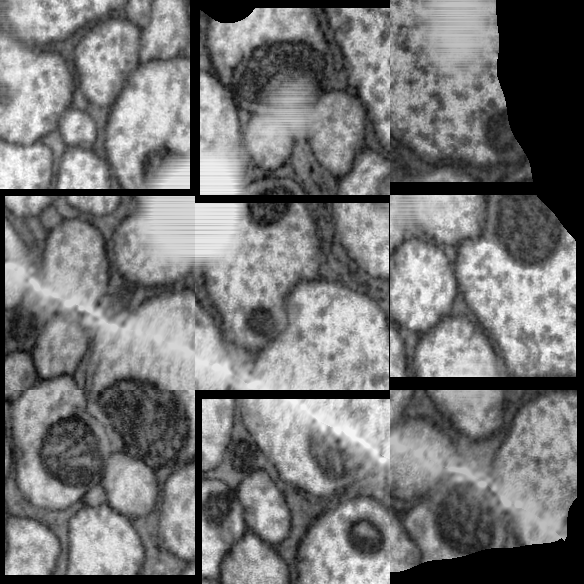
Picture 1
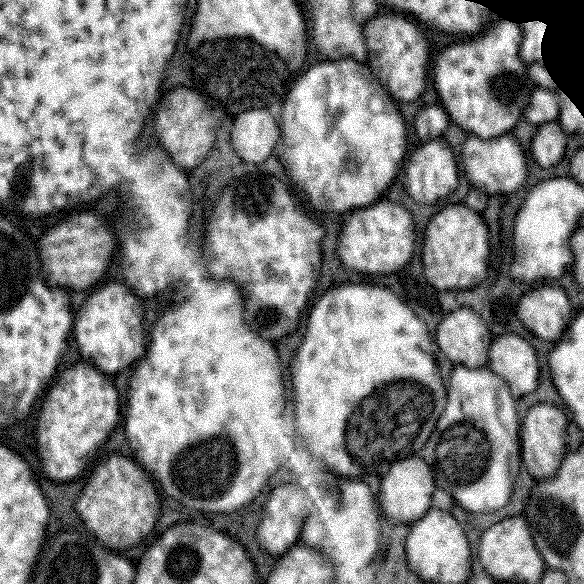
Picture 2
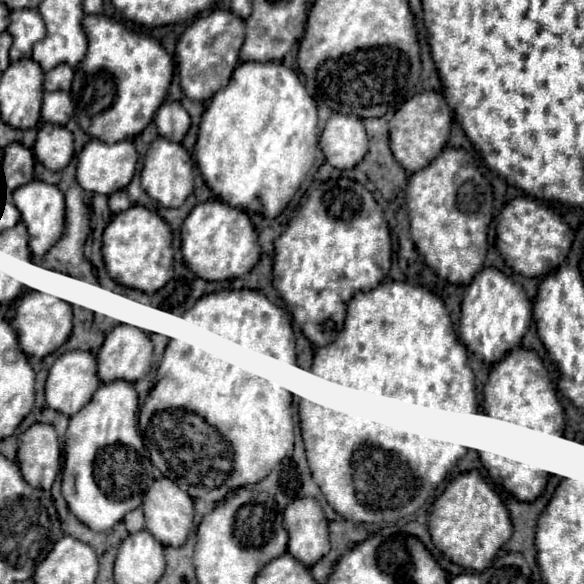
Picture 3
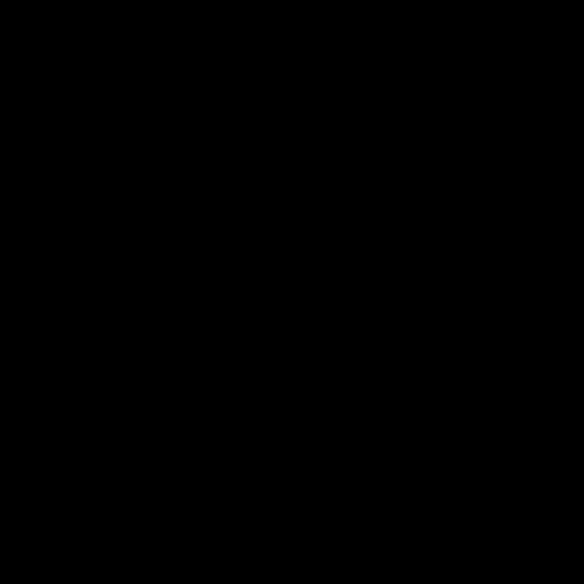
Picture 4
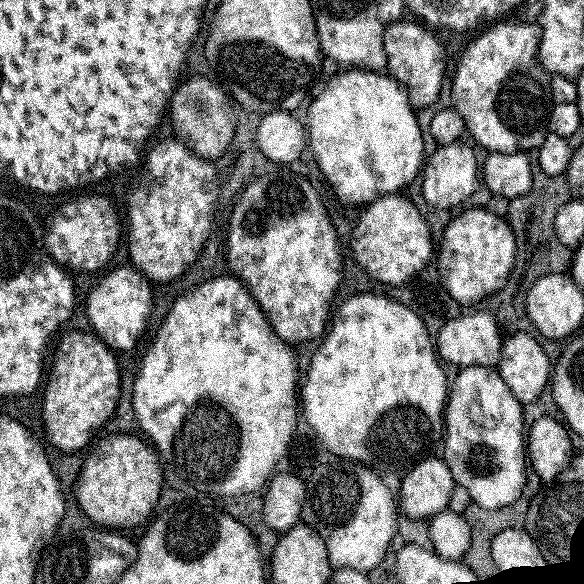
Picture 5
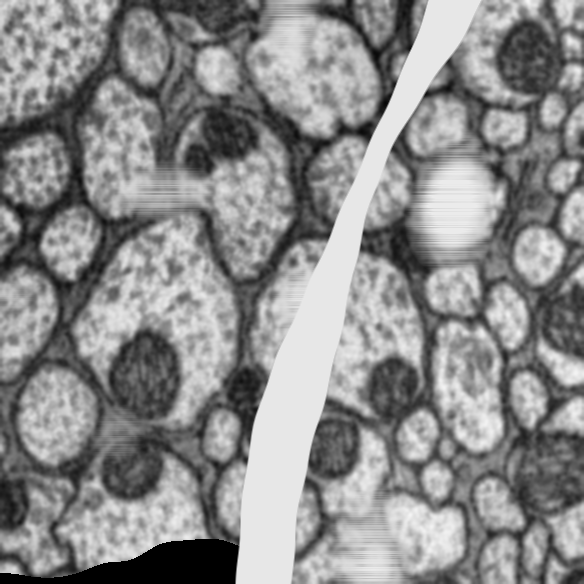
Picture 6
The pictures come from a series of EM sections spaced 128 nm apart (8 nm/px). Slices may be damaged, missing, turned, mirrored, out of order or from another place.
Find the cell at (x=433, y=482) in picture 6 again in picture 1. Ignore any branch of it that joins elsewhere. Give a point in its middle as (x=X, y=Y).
(x=105, y=555)

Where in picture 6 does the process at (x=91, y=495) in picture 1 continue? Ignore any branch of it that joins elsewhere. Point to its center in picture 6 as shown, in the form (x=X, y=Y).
(x=447, y=449)

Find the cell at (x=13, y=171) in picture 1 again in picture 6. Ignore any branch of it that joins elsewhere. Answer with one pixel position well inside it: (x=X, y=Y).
(x=507, y=129)

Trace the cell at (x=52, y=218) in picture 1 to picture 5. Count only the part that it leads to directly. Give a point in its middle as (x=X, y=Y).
(x=498, y=206)

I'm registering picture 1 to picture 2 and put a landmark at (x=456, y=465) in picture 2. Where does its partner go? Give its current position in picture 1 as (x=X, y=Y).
(x=80, y=460)

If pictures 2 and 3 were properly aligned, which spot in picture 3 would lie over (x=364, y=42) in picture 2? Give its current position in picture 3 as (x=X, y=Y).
(x=239, y=41)

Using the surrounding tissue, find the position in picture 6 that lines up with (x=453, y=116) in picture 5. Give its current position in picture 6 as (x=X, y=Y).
(x=448, y=70)

